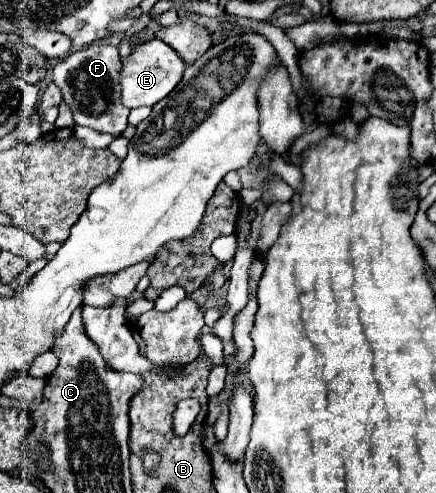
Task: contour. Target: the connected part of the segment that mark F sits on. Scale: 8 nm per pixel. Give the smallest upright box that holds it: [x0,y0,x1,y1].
[54,44,130,136]

